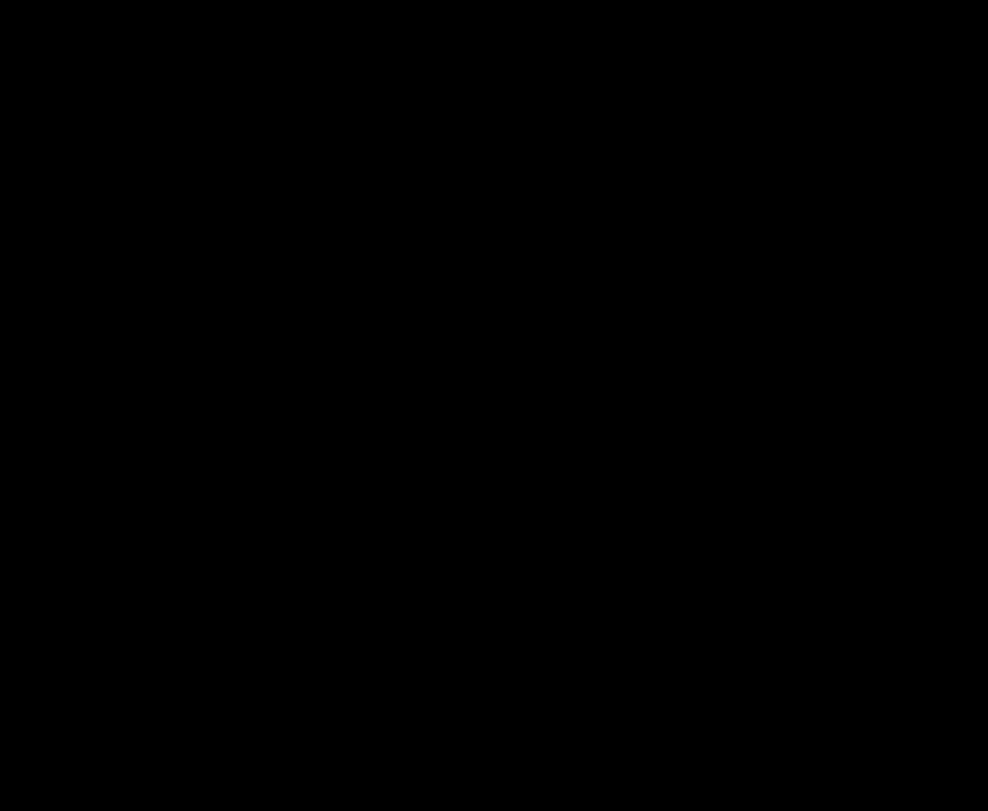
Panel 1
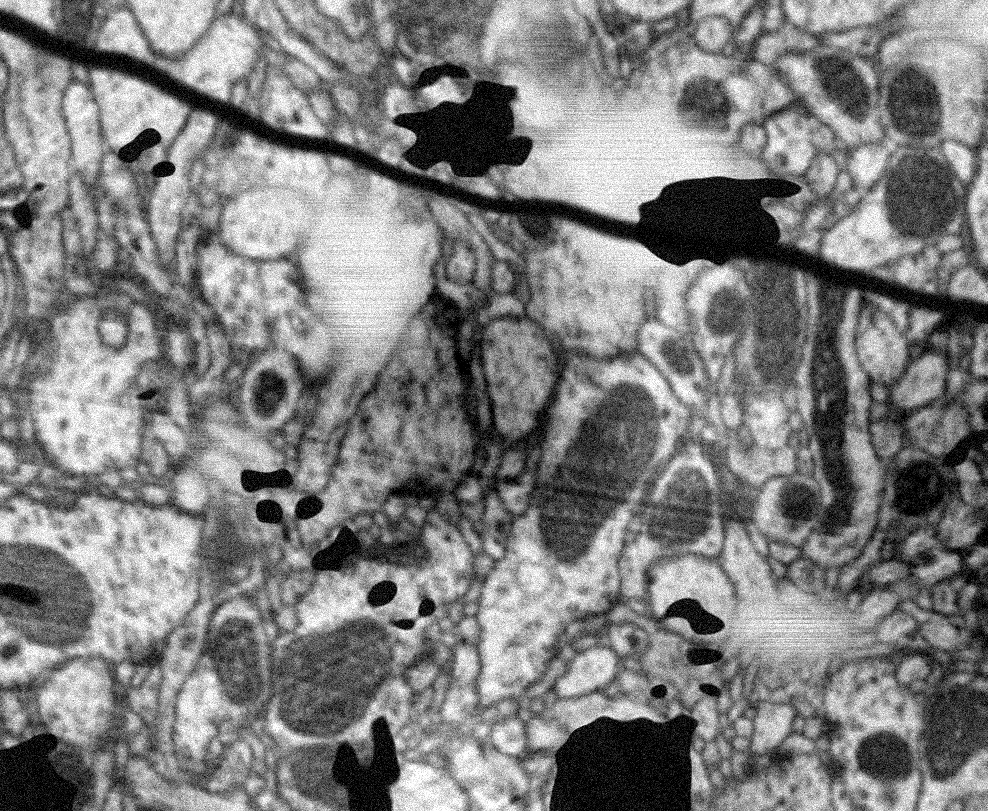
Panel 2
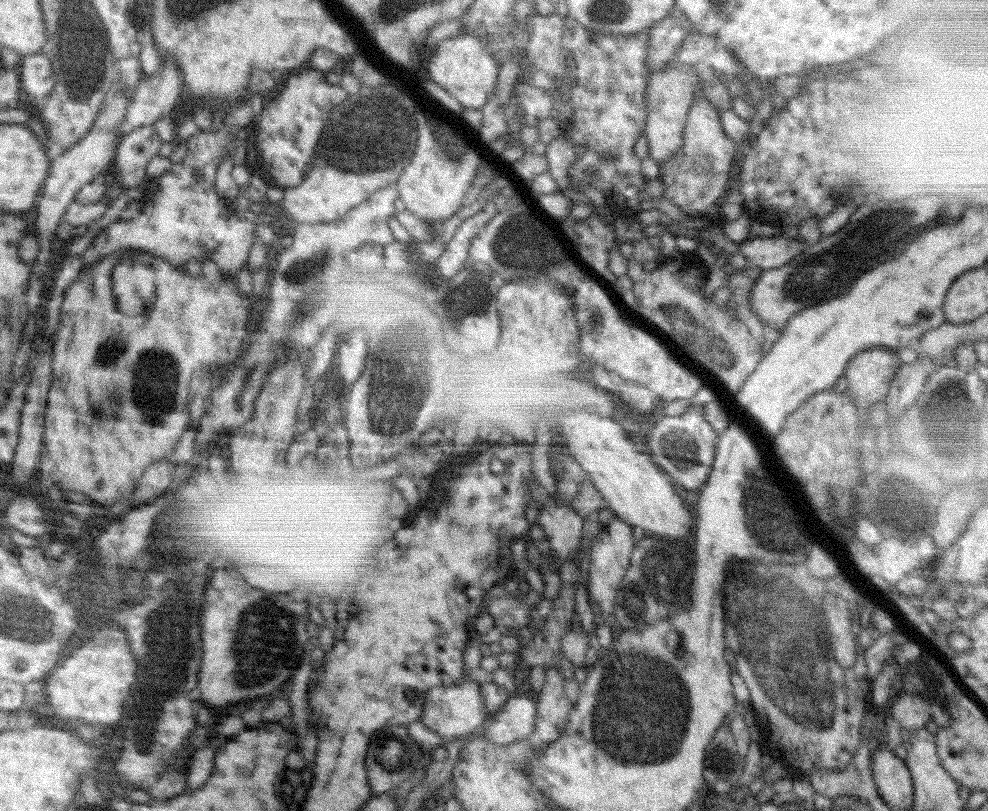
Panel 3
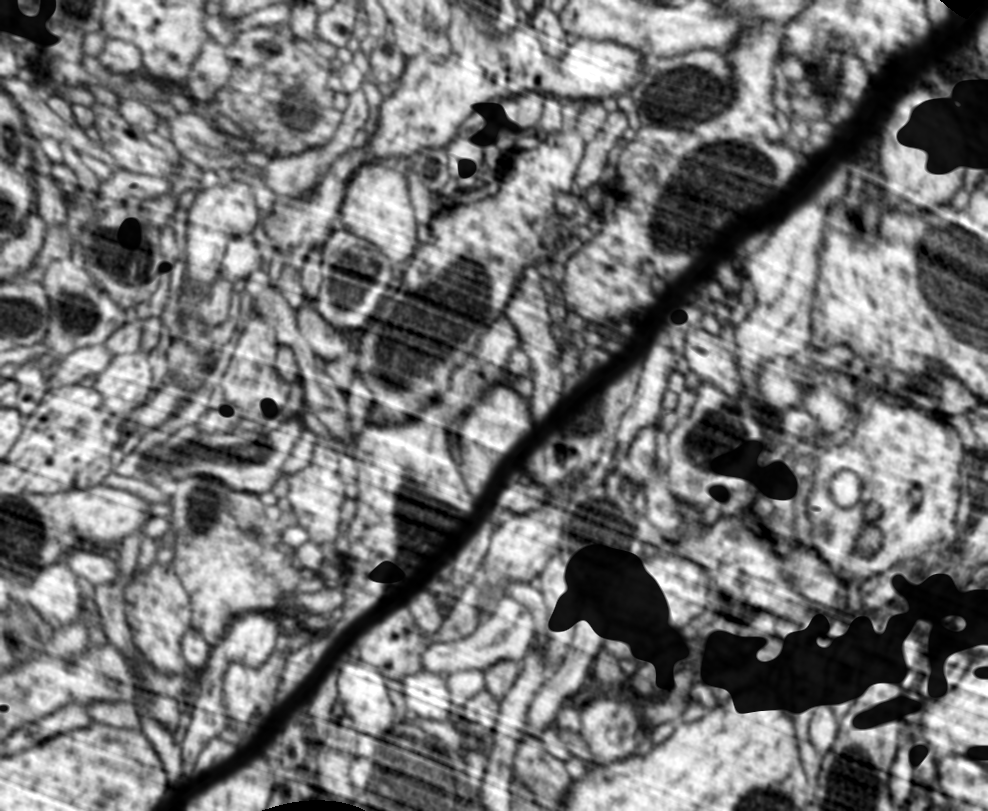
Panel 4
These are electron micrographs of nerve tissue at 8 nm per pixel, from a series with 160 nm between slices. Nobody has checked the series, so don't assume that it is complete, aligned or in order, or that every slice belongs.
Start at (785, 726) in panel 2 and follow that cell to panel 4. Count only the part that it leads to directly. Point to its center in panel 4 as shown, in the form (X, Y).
(335, 24)

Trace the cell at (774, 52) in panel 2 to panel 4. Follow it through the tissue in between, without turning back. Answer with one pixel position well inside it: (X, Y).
(123, 714)

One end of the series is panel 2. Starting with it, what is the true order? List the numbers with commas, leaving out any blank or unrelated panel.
2, 4, 3

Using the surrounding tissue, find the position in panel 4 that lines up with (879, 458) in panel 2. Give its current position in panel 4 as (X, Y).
(165, 297)

